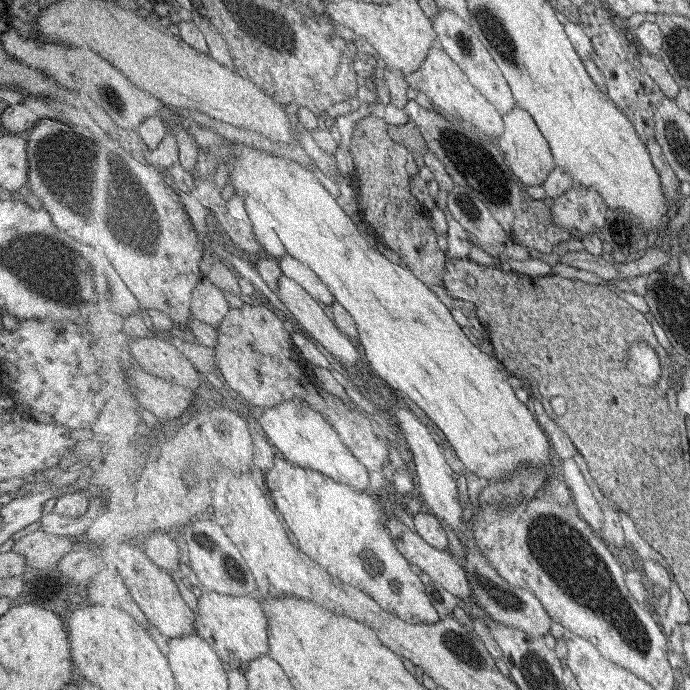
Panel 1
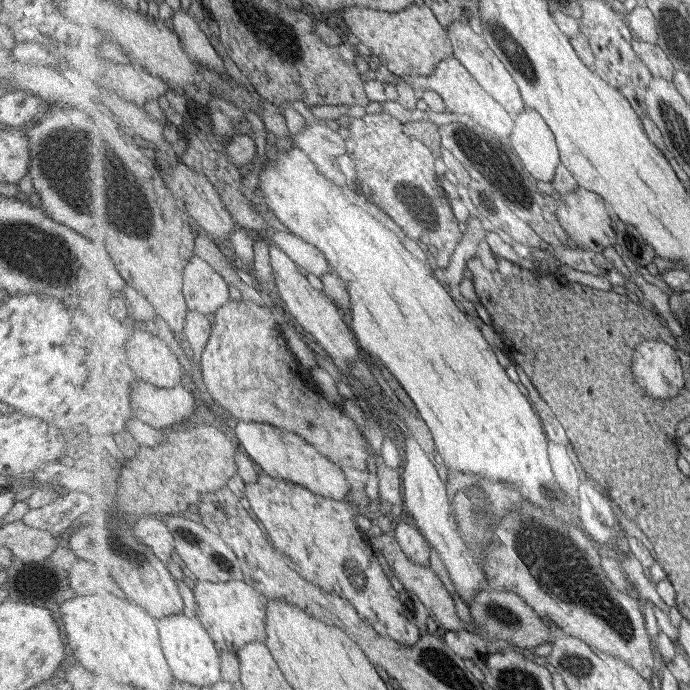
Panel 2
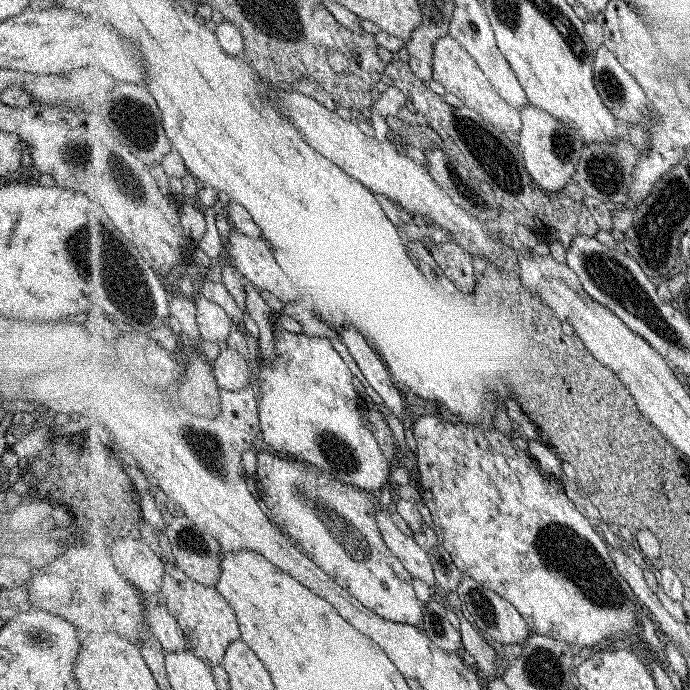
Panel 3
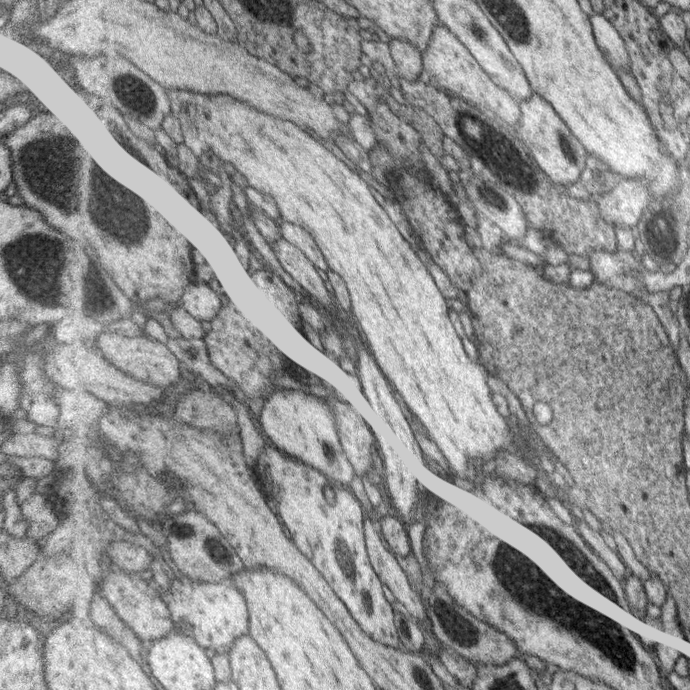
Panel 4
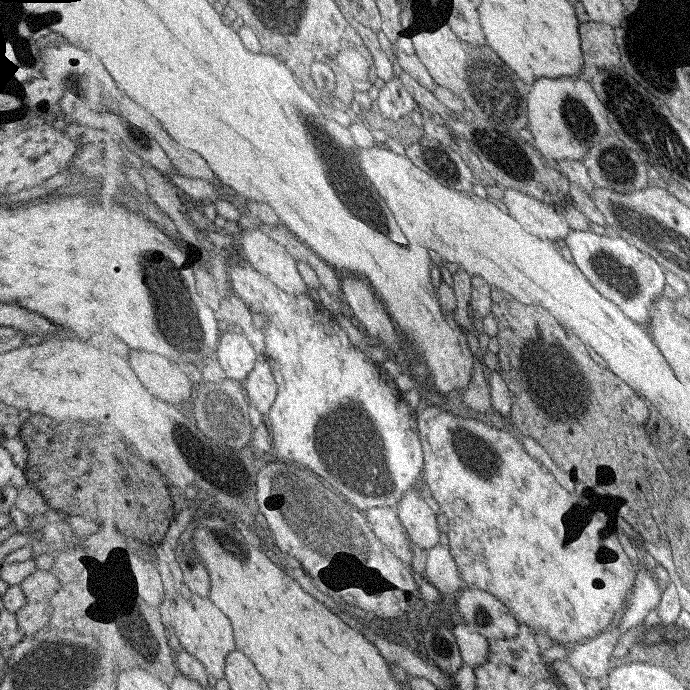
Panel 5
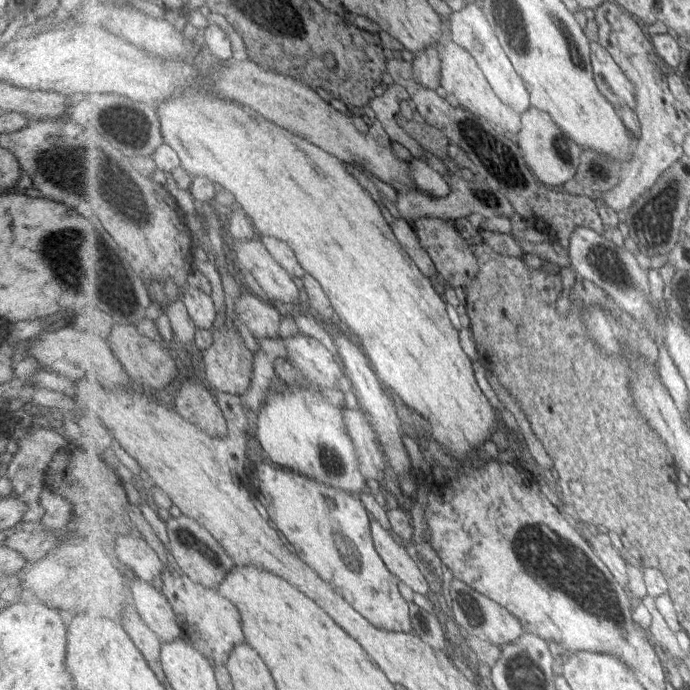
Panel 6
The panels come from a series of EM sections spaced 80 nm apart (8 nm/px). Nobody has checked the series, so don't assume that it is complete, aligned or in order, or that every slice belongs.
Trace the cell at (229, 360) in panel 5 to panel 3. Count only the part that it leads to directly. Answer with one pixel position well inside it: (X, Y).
(216, 325)

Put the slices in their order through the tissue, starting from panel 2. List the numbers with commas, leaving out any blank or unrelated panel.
2, 1, 4, 6, 3, 5

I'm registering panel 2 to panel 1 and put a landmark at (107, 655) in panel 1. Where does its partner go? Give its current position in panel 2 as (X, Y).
(103, 646)

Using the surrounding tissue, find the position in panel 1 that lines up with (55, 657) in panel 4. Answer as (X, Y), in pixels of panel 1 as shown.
(85, 642)

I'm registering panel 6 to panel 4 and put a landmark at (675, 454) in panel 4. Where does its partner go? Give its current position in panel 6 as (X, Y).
(665, 454)

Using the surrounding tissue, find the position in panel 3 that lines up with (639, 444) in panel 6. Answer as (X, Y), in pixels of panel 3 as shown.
(651, 437)

